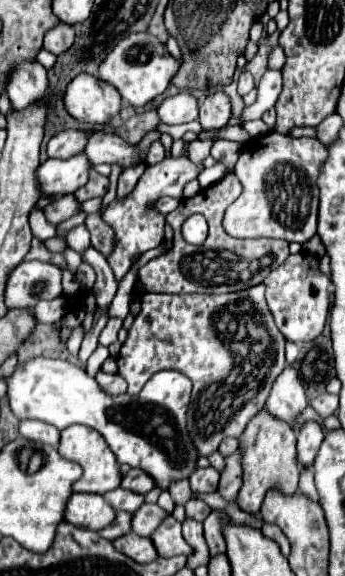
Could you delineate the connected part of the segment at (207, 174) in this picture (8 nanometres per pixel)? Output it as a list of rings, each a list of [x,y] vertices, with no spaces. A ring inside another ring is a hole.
[[[216,162],[212,168],[202,170],[202,172],[200,172],[200,176],[198,176],[200,188],[206,188],[206,186],[210,186],[210,184],[218,182],[222,176],[226,176],[226,172],[228,172],[228,168],[226,168],[222,162]]]

